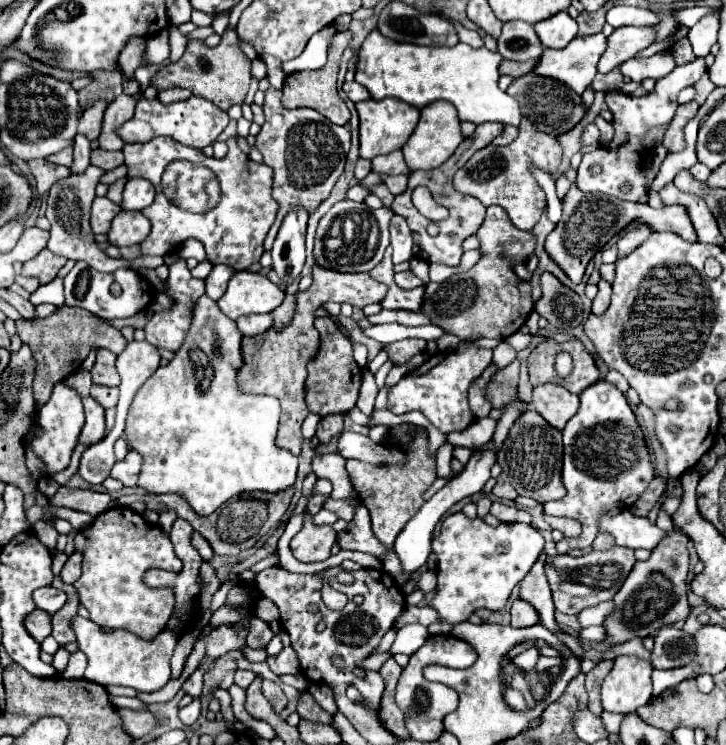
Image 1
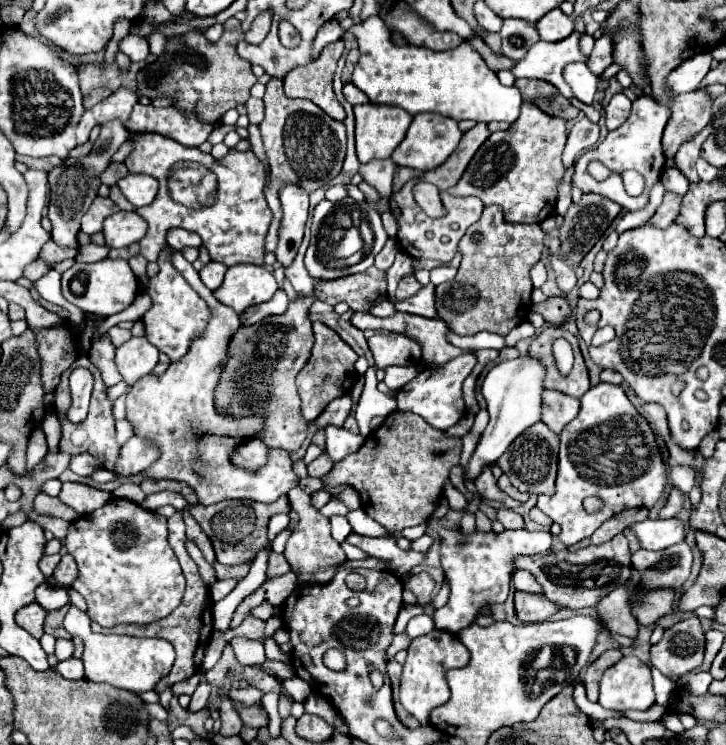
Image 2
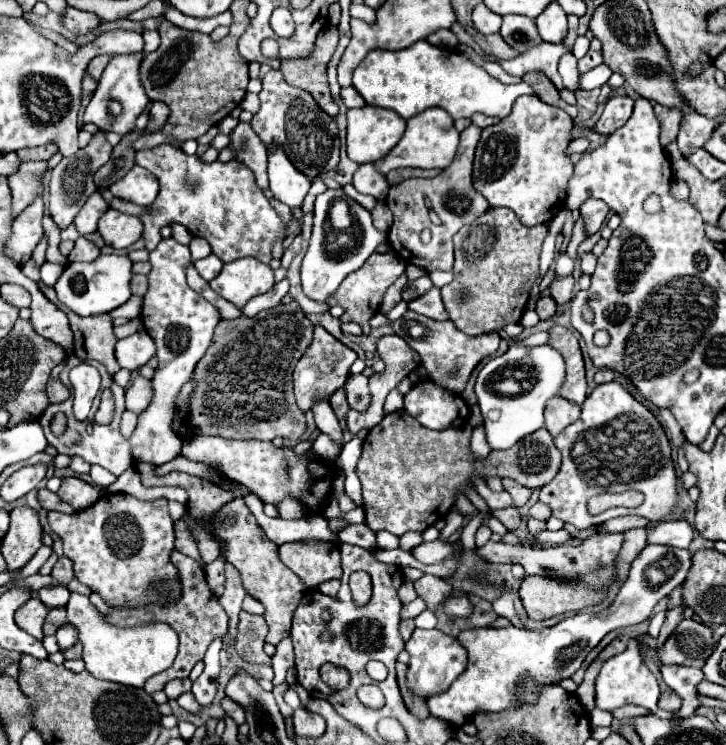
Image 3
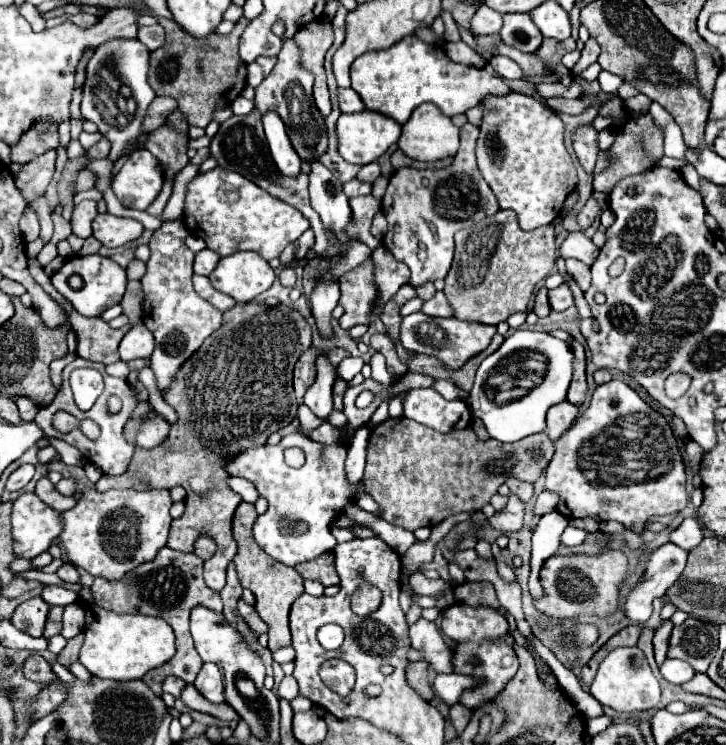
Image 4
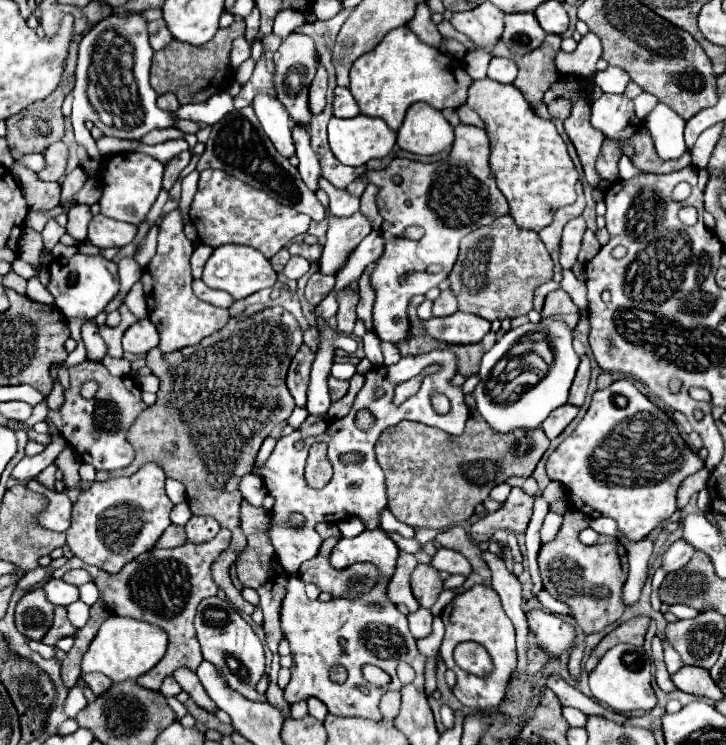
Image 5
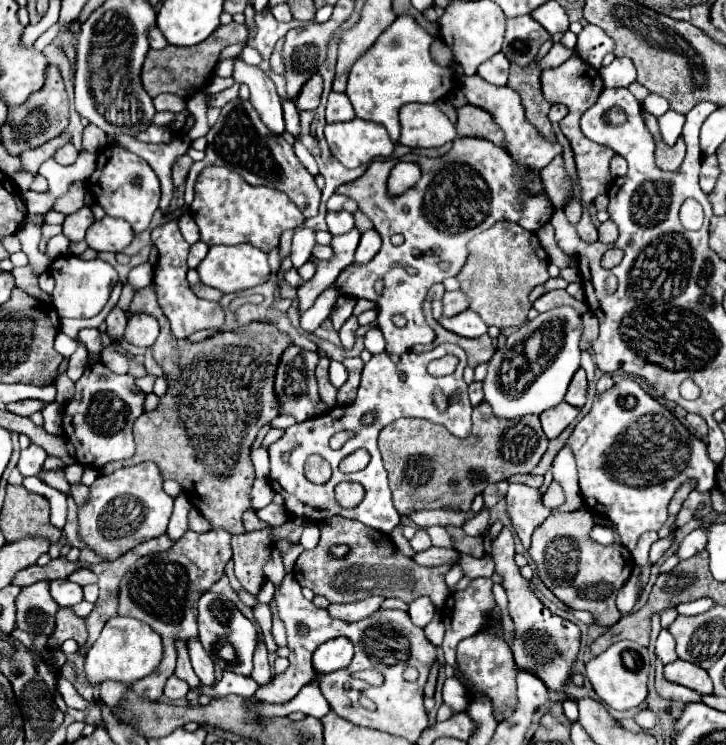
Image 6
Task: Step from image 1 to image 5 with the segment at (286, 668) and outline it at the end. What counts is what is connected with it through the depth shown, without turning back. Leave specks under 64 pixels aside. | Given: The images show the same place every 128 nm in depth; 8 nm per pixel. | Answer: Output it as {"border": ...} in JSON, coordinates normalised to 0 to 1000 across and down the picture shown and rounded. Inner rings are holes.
{"border":[[[339,671],[333,674],[333,685],[331,685],[331,709],[342,725],[342,733],[331,741],[331,746],[325,749],[325,768],[328,768],[328,779],[333,787],[347,787],[357,800],[358,816],[364,821],[364,848],[366,848],[366,864],[375,872],[375,878],[383,875],[383,864],[391,856],[391,848],[386,843],[386,813],[388,805],[394,800],[394,787],[397,787],[397,776],[399,770],[391,768],[391,762],[386,762],[386,757],[377,752],[377,741],[375,733],[369,730],[369,687],[364,682],[353,682],[347,677],[342,677]]]}

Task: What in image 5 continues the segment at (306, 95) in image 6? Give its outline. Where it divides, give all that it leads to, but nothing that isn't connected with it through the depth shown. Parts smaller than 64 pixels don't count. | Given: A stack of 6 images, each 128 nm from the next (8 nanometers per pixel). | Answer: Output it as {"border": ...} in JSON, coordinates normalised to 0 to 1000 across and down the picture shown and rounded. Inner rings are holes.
{"border":[[[435,78],[438,83],[438,97],[435,97],[435,105],[427,115],[427,148],[433,153],[441,153],[449,142],[449,110],[452,110],[452,102],[449,102],[449,94],[441,83],[441,78]]]}

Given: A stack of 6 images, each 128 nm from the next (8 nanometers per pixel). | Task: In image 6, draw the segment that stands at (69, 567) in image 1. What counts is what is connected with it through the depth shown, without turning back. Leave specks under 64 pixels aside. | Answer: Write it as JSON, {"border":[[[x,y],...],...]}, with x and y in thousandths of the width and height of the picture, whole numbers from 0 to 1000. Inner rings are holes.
{"border":[[[107,762],[102,765],[96,773],[94,773],[96,781],[105,781],[110,787],[118,787],[118,784],[132,784],[132,770],[121,762]]]}

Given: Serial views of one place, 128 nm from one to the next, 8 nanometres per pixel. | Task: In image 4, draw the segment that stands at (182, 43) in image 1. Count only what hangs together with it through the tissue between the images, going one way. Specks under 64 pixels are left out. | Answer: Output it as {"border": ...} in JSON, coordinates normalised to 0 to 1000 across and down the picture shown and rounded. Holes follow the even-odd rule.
{"border":[[[220,32],[198,35],[190,40],[190,54],[204,62],[204,67],[215,67],[226,59],[226,38]]]}

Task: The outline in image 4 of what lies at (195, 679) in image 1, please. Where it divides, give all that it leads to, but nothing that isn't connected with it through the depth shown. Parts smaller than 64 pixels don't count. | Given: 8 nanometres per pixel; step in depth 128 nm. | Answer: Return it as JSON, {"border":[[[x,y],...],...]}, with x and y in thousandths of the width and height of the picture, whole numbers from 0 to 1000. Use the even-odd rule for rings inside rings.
{"border":[[[231,907],[231,910],[226,913],[223,926],[226,926],[226,929],[234,929],[240,937],[245,937],[245,934],[248,934],[248,929],[253,926],[253,921],[256,921],[256,915],[253,915],[253,913],[240,910],[240,907]]]}

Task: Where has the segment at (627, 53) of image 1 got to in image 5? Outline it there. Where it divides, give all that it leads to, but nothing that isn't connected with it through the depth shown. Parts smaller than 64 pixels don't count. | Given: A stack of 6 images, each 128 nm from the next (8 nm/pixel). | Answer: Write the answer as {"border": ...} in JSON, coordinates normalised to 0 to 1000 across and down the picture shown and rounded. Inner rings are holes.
{"border":[[[810,43],[799,56],[793,70],[780,72],[769,70],[766,75],[766,89],[777,102],[802,102],[802,105],[815,105],[821,99],[821,83],[826,81],[829,72],[829,59],[826,51],[818,43]]]}

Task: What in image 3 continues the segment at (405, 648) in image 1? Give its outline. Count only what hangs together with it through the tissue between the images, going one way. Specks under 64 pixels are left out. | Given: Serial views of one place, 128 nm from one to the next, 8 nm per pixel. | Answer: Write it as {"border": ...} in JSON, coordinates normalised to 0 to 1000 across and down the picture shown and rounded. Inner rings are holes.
{"border":[[[584,819],[581,824],[576,824],[573,830],[570,830],[570,838],[573,838],[573,843],[601,843],[601,827],[598,827],[598,821],[592,821],[592,819]]]}

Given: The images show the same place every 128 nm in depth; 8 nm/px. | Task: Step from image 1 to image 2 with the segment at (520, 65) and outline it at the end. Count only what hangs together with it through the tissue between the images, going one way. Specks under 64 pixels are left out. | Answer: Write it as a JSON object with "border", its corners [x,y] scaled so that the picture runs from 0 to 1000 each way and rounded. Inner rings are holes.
{"border":[[[650,51],[650,54],[645,54],[645,56],[650,56],[650,62],[653,62],[653,64],[658,64],[658,70],[664,72],[664,78],[669,81],[669,86],[672,86],[680,97],[686,97],[686,94],[705,94],[705,91],[708,91],[708,86],[711,86],[711,83],[700,81],[697,75],[680,72],[680,70],[667,59],[667,54],[664,54],[664,51]]]}

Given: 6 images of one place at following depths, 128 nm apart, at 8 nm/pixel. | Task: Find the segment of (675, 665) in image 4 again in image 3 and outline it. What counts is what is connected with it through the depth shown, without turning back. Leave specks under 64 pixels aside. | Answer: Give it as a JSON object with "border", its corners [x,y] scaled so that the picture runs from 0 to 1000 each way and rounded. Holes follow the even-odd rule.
{"border":[[[909,897],[915,915],[939,937],[939,950],[931,961],[953,961],[961,953],[961,926],[959,921],[970,913],[967,899],[959,897]]]}

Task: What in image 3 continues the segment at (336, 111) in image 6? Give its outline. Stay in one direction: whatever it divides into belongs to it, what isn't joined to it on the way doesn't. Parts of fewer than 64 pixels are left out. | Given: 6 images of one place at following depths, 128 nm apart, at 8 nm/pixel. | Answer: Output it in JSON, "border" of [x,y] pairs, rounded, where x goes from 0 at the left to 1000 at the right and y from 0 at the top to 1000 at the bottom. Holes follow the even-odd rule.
{"border":[[[485,115],[471,118],[468,129],[471,129],[471,137],[474,137],[479,145],[496,145],[496,142],[504,142],[501,132],[499,132],[499,129],[493,126],[493,121],[490,121],[490,118],[485,118]]]}

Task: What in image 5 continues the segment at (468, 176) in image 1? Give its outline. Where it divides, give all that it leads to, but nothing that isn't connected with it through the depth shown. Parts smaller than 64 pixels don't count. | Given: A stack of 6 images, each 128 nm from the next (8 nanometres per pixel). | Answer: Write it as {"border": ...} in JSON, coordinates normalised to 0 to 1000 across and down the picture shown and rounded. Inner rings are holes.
{"border":[[[675,105],[656,107],[645,121],[645,142],[658,150],[669,166],[675,226],[683,250],[700,268],[702,290],[719,309],[744,311],[760,298],[769,279],[793,268],[791,250],[796,244],[796,231],[782,209],[774,183],[763,164],[744,158],[722,134],[719,123],[705,113],[689,113]]]}

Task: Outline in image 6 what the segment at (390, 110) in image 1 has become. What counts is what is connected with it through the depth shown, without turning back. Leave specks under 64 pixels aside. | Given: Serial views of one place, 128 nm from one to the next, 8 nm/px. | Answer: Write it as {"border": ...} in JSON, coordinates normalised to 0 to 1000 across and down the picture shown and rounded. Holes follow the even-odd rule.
{"border":[[[488,158],[482,164],[449,166],[449,191],[457,209],[477,226],[510,220],[515,212],[534,212],[543,193],[526,166]]]}

